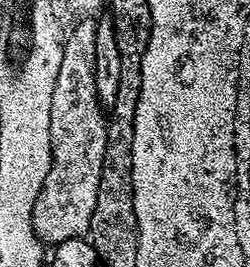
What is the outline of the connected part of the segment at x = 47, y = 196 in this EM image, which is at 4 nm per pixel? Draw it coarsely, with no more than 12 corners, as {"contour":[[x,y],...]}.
{"contour":[[97,22],[68,31],[51,96],[53,163],[33,209],[45,244],[89,233],[109,123]]}

